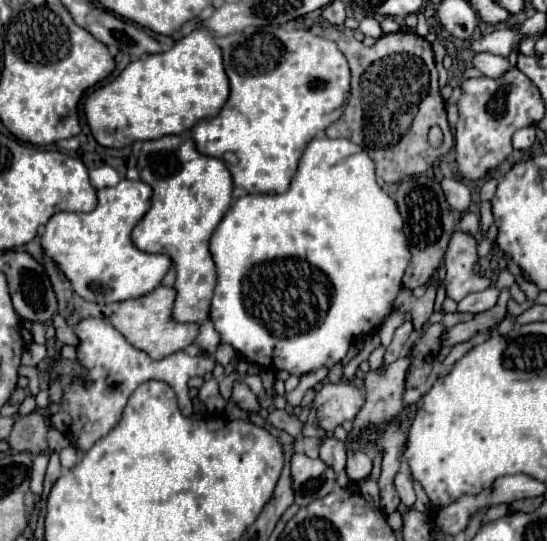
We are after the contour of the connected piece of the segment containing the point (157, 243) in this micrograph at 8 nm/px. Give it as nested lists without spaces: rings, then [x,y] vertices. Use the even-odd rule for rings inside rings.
[[[163,136],[159,140],[143,142],[137,168],[141,180],[153,188],[153,196],[149,212],[133,228],[131,238],[139,250],[167,254],[171,258],[177,272],[173,286],[177,290],[173,320],[197,322],[201,330],[195,338],[195,346],[199,346],[205,354],[215,354],[221,336],[215,332],[209,316],[211,296],[217,284],[217,270],[209,252],[209,238],[231,206],[233,180],[225,168],[225,162],[203,154],[199,156],[191,140],[187,152],[181,152],[185,146],[183,140],[185,138],[181,136]]]

